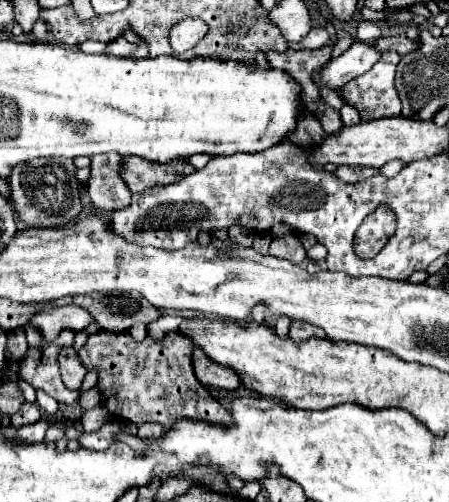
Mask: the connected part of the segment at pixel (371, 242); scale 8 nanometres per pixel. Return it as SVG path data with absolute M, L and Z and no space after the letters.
M377 207L355 235L355 253L359 257L375 257L395 233L395 213L389 207Z

